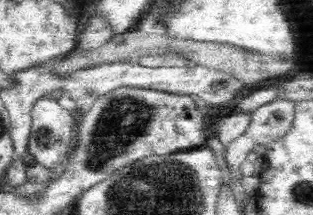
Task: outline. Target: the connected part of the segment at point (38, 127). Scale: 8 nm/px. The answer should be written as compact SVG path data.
M39 98L31 110L32 122L29 137L29 156L31 162L39 163L45 168L53 180L58 180L64 174L64 158L72 144L73 129L72 112L62 108L54 98Z

